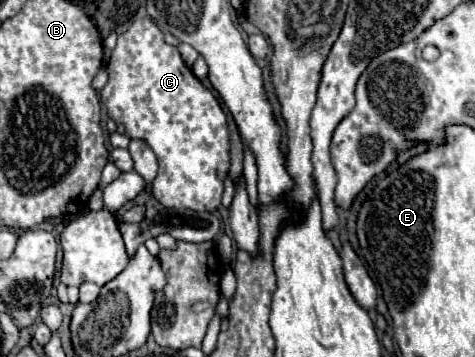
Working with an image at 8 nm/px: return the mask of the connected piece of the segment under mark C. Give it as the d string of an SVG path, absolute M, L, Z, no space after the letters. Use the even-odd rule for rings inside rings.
M151 18L135 20L123 34L119 34L107 64L107 74L109 80L101 90L101 102L107 108L107 116L113 118L115 124L123 124L129 138L147 142L157 156L159 174L151 194L165 208L215 212L221 206L223 180L229 172L229 130L217 98L185 66L179 50L165 42L163 32Z

